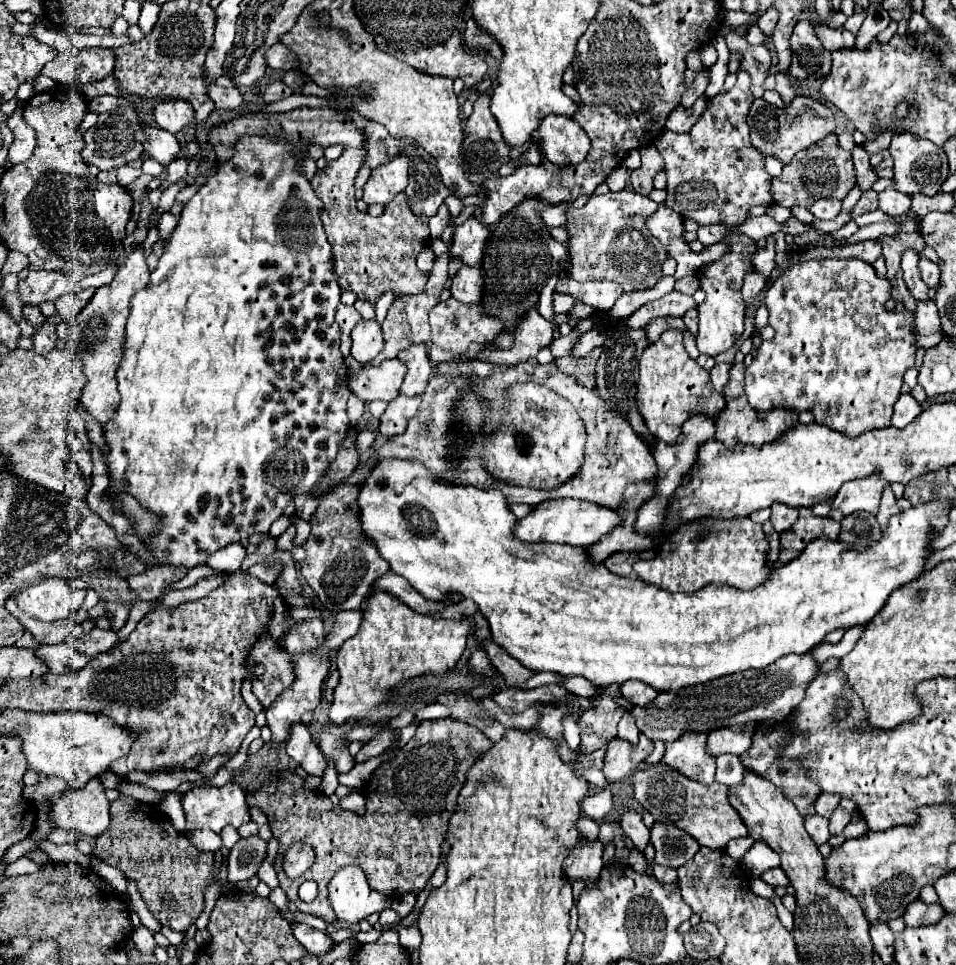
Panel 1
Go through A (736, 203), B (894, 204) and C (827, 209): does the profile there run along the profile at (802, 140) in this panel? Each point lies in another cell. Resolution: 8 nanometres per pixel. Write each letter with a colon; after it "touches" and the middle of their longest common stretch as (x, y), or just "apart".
A: touches (749, 132)
B: apart
C: apart

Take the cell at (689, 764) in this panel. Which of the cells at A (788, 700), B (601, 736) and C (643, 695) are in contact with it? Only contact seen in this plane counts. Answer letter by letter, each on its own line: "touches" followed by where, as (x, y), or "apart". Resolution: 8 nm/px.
A: touches (686, 733)
B: apart
C: apart

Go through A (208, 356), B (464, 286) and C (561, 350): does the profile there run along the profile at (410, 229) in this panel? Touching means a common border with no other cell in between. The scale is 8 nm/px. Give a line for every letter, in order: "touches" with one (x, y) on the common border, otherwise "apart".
A: touches (326, 235)
B: apart
C: apart

